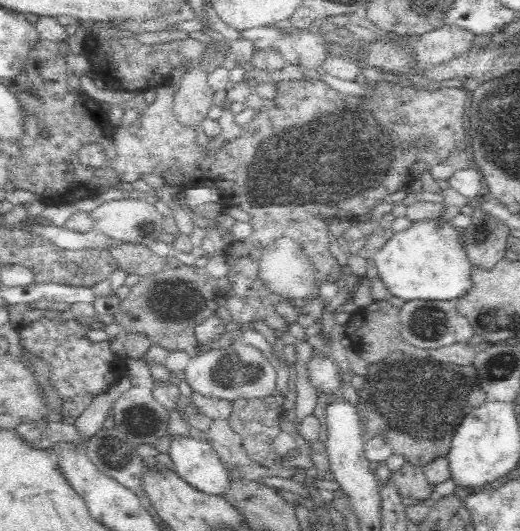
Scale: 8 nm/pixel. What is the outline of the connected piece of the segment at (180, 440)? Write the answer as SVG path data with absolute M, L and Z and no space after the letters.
M192 434L167 436L172 438L167 453L180 478L196 490L222 495L222 490L228 488L229 475L212 443L194 438Z

